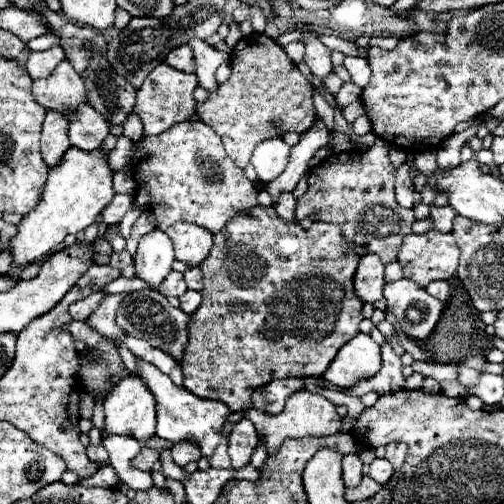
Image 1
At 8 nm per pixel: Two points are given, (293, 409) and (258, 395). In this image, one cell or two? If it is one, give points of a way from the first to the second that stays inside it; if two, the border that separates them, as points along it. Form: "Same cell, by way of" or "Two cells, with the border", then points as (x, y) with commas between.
Two cells, with the border (251, 408), (259, 409), (268, 415), (279, 415), (284, 410), (287, 398), (292, 393), (305, 388)

